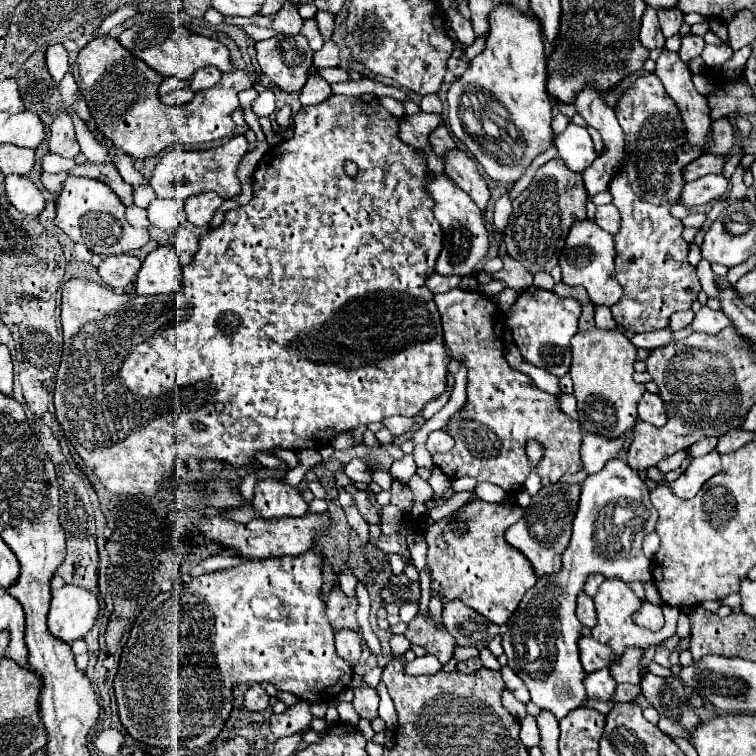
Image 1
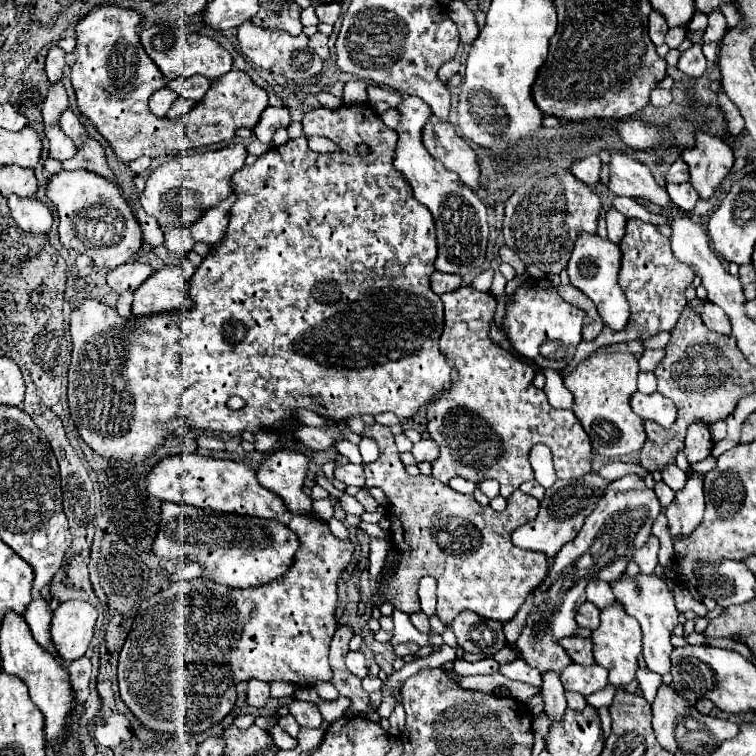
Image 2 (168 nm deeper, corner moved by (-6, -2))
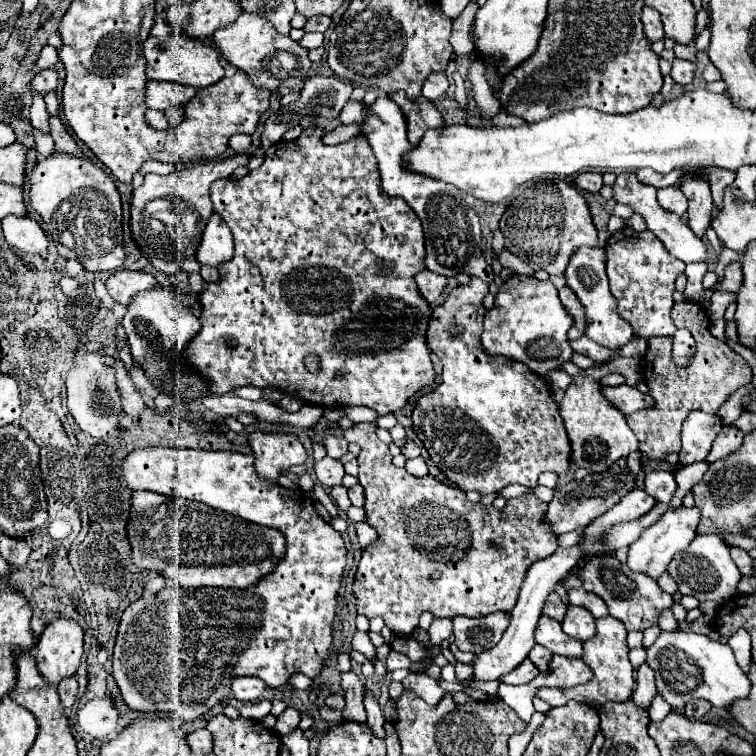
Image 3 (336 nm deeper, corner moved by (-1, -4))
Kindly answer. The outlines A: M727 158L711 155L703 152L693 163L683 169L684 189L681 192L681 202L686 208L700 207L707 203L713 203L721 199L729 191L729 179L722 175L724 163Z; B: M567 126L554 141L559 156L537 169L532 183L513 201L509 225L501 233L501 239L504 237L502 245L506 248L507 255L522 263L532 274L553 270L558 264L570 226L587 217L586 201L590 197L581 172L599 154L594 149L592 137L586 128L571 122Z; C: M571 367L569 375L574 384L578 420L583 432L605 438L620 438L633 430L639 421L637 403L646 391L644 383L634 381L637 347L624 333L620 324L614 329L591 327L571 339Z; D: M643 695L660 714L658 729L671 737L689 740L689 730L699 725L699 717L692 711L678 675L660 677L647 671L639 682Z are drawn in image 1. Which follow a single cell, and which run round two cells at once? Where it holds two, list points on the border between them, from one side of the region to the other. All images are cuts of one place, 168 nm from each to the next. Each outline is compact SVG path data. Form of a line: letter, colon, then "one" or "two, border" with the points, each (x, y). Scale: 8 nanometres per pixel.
A: two, border (721, 174), (704, 174), (686, 182)
B: two, border (560, 156), (562, 161), (571, 170), (580, 172)
C: one
D: one

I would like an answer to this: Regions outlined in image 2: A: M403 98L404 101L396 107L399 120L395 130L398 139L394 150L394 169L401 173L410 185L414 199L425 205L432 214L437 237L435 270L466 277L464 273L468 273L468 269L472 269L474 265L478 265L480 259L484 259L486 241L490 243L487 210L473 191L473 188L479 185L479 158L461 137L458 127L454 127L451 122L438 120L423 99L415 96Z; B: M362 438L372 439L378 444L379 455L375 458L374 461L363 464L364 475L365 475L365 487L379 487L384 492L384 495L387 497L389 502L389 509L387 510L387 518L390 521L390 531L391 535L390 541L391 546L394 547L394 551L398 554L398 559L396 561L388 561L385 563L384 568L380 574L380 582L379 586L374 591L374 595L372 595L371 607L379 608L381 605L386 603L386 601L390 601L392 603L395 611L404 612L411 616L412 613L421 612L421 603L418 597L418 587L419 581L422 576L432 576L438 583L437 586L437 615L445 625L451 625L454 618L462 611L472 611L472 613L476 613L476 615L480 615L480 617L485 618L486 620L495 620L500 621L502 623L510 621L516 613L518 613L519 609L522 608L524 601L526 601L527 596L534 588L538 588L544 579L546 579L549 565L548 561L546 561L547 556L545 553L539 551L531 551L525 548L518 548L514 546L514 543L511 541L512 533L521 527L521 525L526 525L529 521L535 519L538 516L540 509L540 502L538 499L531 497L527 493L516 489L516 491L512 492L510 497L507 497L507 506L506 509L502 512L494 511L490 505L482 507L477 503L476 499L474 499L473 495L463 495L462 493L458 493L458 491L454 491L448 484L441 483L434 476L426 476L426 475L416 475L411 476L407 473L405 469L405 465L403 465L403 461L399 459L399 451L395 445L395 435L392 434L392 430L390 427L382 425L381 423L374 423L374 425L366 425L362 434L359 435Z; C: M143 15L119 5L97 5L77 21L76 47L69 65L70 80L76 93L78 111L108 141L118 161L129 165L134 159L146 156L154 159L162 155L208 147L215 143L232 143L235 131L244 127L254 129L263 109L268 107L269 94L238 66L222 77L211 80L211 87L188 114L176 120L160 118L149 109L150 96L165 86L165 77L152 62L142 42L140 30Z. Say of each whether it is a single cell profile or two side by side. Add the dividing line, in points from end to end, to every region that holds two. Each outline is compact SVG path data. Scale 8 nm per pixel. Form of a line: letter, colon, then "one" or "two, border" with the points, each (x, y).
A: two, border (432, 114), (421, 128), (423, 146), (472, 188)
B: one
C: one

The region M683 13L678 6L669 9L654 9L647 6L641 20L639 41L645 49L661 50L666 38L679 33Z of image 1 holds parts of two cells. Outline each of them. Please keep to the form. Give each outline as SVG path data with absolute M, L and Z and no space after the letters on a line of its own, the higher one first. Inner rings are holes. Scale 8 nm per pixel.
M647 6L641 20L639 41L645 49L661 50L665 47L666 38L659 27L657 10Z
M678 6L669 9L658 9L657 17L659 19L659 27L665 38L670 38L679 33L680 26L683 23L683 13Z

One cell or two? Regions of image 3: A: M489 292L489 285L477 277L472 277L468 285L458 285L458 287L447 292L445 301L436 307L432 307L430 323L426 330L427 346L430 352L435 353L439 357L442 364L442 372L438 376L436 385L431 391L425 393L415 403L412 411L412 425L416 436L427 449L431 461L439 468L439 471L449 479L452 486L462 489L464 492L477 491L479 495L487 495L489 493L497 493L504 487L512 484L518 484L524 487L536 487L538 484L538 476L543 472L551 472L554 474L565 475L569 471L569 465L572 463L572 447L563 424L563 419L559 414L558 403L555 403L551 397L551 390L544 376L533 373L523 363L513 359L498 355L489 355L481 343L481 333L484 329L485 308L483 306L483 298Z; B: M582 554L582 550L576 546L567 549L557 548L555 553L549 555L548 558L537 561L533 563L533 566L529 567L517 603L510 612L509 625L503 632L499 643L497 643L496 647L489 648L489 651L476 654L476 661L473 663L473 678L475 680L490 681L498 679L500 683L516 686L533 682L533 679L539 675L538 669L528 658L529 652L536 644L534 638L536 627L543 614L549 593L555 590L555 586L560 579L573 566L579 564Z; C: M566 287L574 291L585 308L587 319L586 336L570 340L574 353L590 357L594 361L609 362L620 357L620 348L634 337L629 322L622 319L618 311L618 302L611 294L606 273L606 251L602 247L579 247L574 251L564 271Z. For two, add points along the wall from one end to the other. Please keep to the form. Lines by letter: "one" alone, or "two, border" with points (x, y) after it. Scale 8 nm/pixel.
A: one
B: two, border (527, 658), (512, 669), (498, 679)
C: two, border (586, 336), (603, 346), (619, 350)

